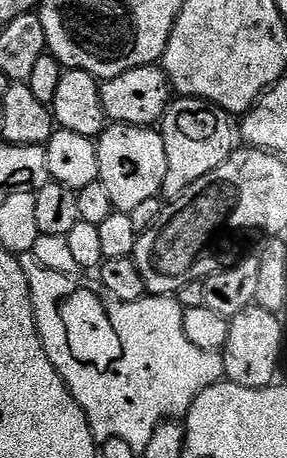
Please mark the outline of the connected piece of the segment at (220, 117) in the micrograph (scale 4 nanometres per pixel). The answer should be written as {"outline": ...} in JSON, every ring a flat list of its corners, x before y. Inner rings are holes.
{"outline":[[181,97,170,102,169,110,165,112,165,118,159,123,159,130,167,149,167,177,163,181,161,190,161,195,166,200,178,199,186,189,195,185,195,181,199,181,199,177,207,177,207,173,211,173,219,165,223,165,223,161,235,147,235,143,233,143,235,131,234,128,233,131,229,128,229,122,231,122,230,116,220,107,214,107,201,99]]}

